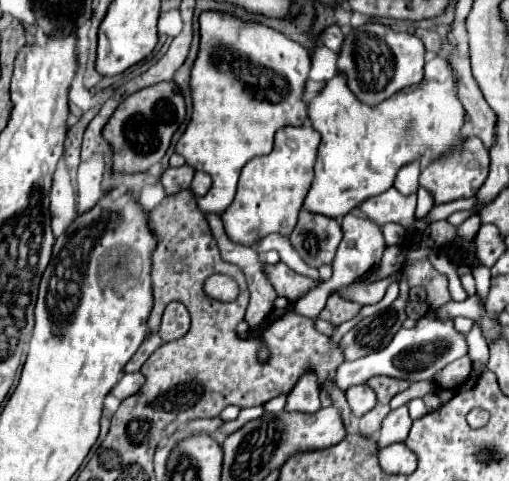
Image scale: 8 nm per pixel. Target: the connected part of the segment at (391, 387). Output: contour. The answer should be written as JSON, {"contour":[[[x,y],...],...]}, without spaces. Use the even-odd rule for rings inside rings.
{"contour":[[[373,377],[369,381],[369,385],[377,393],[379,403],[389,403],[393,395],[405,391],[411,383],[409,381],[401,381],[401,379],[393,379],[393,377]]]}

